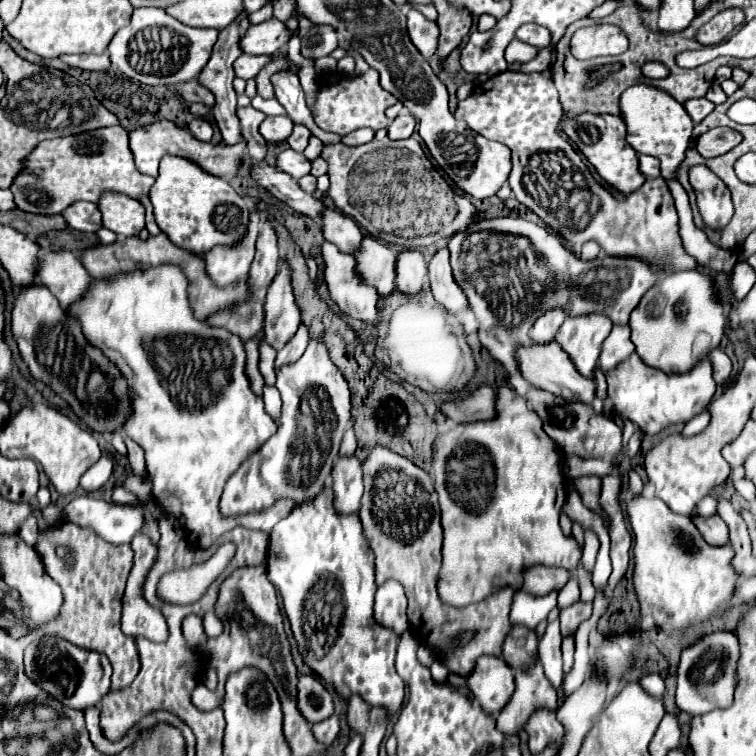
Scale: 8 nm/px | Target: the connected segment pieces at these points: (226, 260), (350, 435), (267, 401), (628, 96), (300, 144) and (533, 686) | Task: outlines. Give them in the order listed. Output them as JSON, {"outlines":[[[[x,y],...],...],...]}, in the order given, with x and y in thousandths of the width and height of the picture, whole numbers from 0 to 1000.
{"outlines":[[[[333,282],[328,311],[323,313],[323,321],[317,327],[283,327],[270,337],[272,345],[272,361],[283,372],[286,380],[302,380],[312,372],[323,369],[328,364],[331,348],[336,343],[336,321],[341,311],[341,295],[344,284]]],[[[460,565],[460,570],[455,573],[452,589],[450,589],[450,604],[463,604],[471,597],[471,578],[468,578],[468,567]]],[[[349,509],[349,520],[347,520],[347,528],[349,528],[349,536],[352,536],[352,544],[362,549],[362,554],[370,552],[370,520],[365,517],[365,512],[354,512]]],[[[844,110],[831,115],[820,128],[820,149],[823,160],[828,165],[831,181],[828,187],[852,205],[862,205],[873,213],[876,234],[886,237],[894,234],[894,224],[905,210],[905,202],[913,192],[913,179],[918,171],[915,157],[910,155],[907,144],[889,131],[886,126],[878,126],[876,118],[860,115],[854,110]]],[[[389,168],[389,176],[381,181],[378,189],[384,192],[384,197],[399,202],[407,192],[407,184],[410,184],[410,173],[405,168]]],[[[704,872],[704,877],[696,882],[696,885],[683,885],[680,890],[680,903],[683,903],[683,911],[677,917],[677,922],[672,925],[672,930],[667,933],[667,938],[659,943],[656,948],[656,959],[664,970],[685,970],[690,967],[690,959],[696,956],[698,946],[709,938],[709,935],[728,935],[728,938],[735,938],[735,911],[730,909],[730,903],[722,898],[720,888],[717,888],[717,877],[714,872]]]]}

